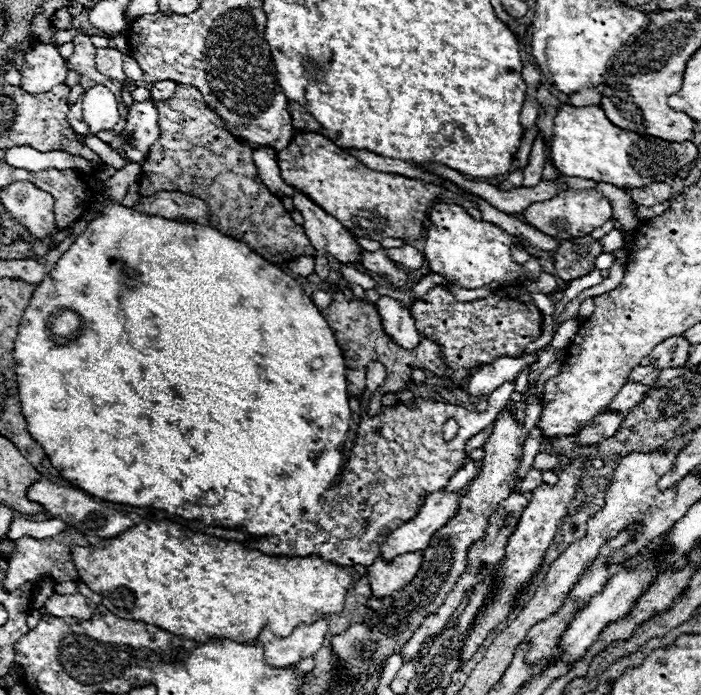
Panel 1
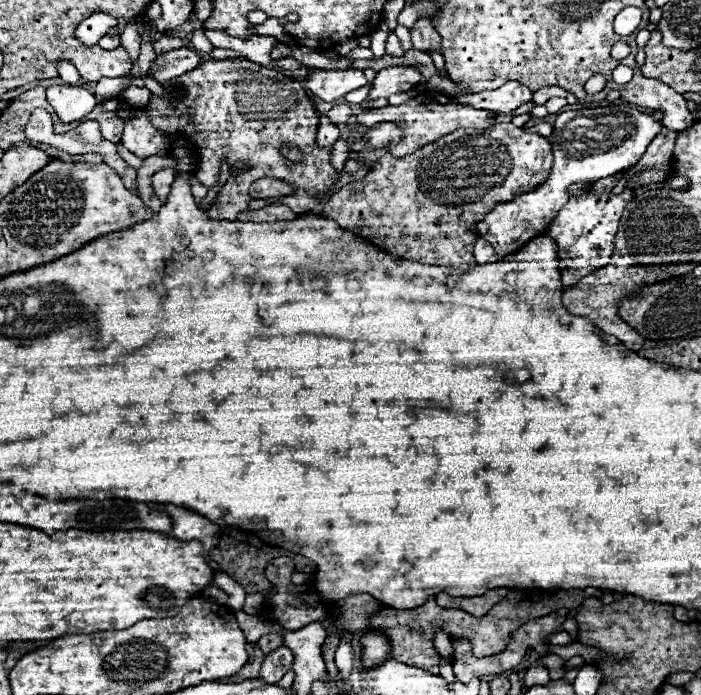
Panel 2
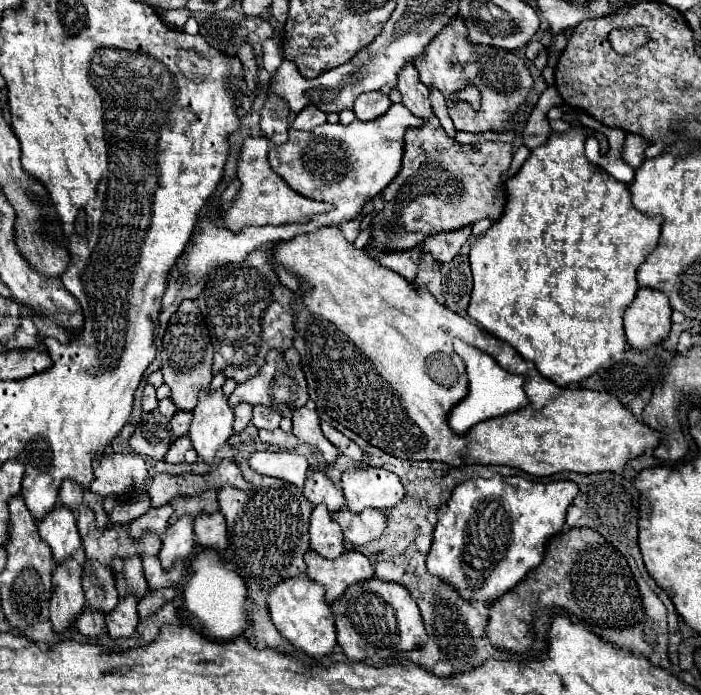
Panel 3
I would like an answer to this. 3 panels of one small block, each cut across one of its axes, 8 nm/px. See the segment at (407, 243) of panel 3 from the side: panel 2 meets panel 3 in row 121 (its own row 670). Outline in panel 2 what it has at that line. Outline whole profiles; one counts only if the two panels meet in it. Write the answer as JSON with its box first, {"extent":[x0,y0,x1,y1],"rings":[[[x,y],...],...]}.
{"extent":[370,588,602,674],"rings":[[[538,588],[510,590],[510,594],[506,598],[502,598],[498,604],[494,604],[494,608],[482,618],[470,616],[464,610],[442,608],[442,606],[436,604],[434,598],[428,598],[426,604],[422,604],[418,608],[412,608],[412,610],[396,610],[396,608],[384,606],[378,614],[374,614],[370,618],[370,628],[376,628],[376,630],[382,628],[382,632],[386,632],[390,636],[392,658],[394,660],[404,662],[408,666],[422,668],[422,670],[432,672],[432,674],[438,674],[436,668],[438,668],[440,654],[432,646],[436,628],[442,628],[450,638],[458,636],[458,638],[470,640],[476,656],[490,656],[490,654],[498,654],[498,652],[504,650],[510,634],[520,624],[526,624],[528,620],[534,620],[534,618],[540,618],[540,616],[548,616],[554,610],[560,610],[560,608],[576,608],[586,598],[600,596],[600,594],[602,594],[602,590],[598,590],[598,588],[584,588],[584,590],[538,590]]]}

